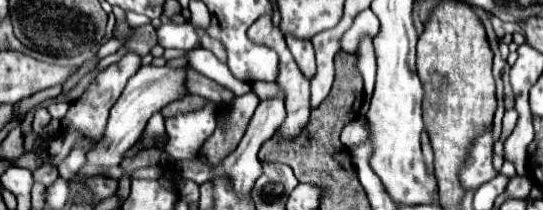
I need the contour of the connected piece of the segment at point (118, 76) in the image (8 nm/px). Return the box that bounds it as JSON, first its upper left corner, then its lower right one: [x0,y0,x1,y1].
[65,51,141,141]

